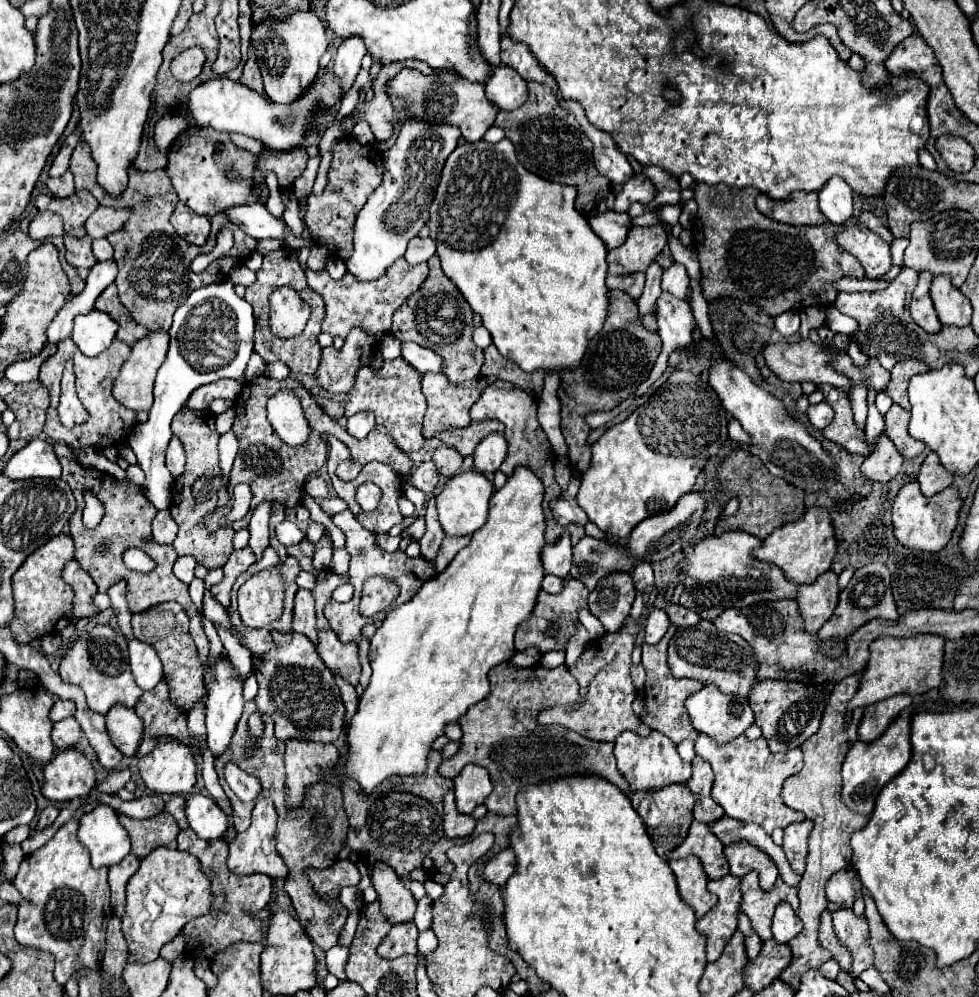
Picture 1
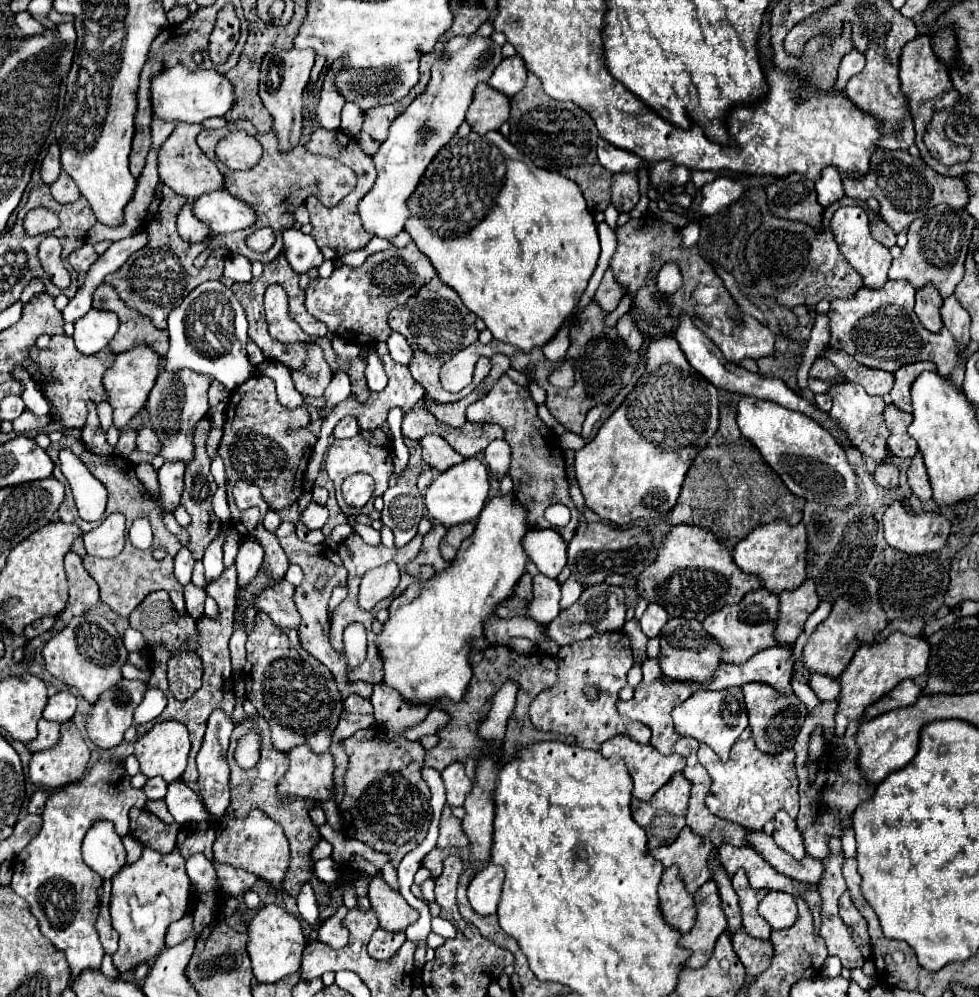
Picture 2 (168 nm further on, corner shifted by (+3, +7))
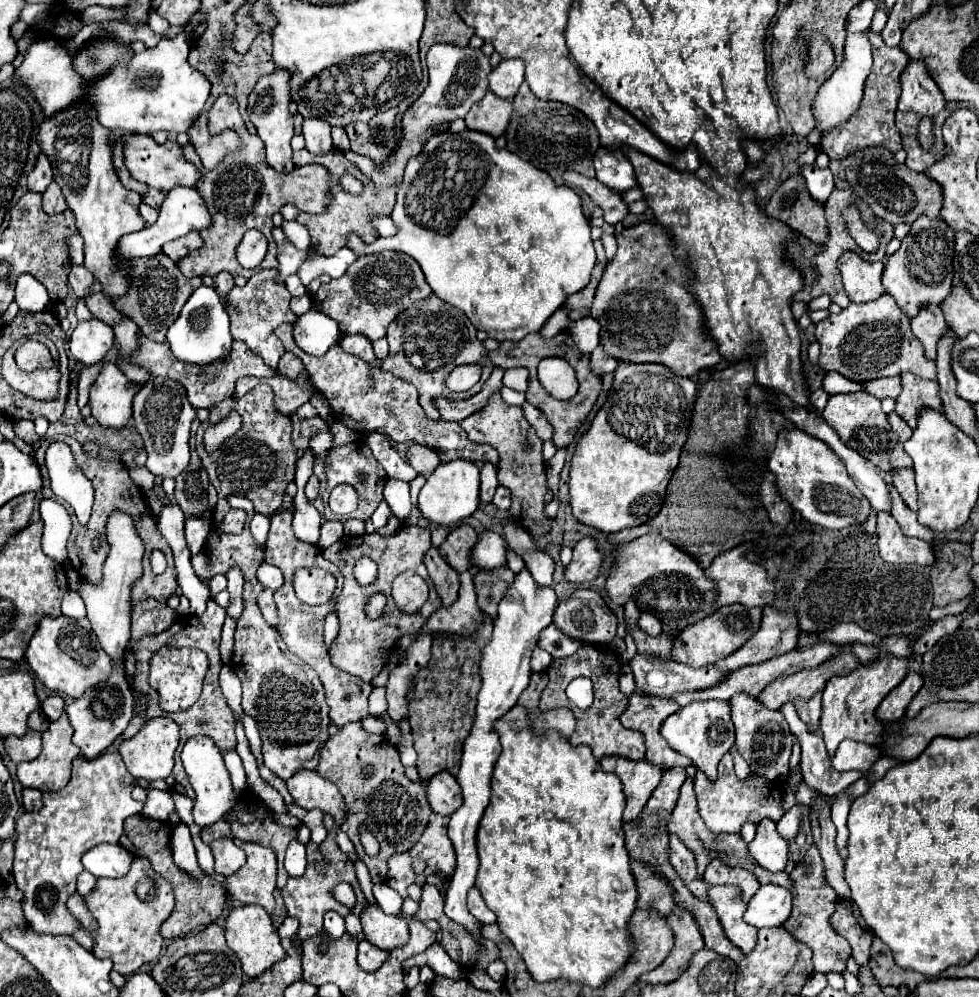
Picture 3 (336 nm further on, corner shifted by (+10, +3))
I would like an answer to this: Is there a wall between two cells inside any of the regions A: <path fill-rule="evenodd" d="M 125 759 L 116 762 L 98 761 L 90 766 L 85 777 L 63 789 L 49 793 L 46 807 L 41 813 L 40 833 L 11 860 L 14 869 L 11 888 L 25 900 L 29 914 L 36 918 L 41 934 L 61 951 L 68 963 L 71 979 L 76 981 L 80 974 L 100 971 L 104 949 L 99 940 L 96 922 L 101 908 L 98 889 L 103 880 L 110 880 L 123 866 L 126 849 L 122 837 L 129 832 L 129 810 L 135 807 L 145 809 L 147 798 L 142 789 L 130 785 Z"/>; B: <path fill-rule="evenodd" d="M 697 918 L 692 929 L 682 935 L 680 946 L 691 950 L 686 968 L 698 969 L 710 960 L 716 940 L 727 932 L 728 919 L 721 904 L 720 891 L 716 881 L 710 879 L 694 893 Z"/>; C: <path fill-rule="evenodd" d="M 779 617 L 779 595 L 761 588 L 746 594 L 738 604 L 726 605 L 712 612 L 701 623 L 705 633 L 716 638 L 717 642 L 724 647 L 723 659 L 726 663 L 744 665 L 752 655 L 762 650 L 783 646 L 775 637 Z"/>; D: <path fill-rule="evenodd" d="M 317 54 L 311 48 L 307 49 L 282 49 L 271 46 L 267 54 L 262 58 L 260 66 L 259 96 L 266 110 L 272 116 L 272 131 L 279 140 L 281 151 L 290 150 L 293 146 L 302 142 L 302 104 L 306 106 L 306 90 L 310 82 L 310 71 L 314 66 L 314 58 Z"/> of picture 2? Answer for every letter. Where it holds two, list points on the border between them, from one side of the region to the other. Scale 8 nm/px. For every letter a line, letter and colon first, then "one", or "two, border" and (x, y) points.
A: two, border (121, 838), (106, 818), (98, 818), (84, 834), (80, 848), (83, 861), (103, 879)
B: one
C: one
D: one

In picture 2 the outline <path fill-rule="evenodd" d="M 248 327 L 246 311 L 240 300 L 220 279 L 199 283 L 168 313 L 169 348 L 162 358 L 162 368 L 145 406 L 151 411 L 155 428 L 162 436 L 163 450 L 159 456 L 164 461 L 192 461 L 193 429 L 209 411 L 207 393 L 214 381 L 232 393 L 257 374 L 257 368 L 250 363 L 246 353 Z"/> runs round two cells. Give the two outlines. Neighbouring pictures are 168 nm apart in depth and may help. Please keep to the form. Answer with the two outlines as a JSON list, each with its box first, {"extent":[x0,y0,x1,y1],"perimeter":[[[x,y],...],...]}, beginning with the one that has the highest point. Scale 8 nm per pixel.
[{"extent":[162,279,257,393],"perimeter":[[[220,279],[199,283],[179,306],[168,313],[169,348],[162,358],[162,368],[170,374],[179,374],[184,369],[208,374],[232,393],[257,374],[257,368],[250,363],[246,353],[248,327],[246,311],[232,288],[225,286]]]},{"extent":[147,369,215,463],"perimeter":[[[159,369],[155,385],[148,395],[147,410],[151,411],[156,430],[159,430],[163,441],[163,450],[159,456],[165,460],[182,460],[188,463],[193,459],[193,429],[200,418],[209,411],[207,396],[210,385],[215,379],[208,374],[199,374],[192,370],[181,370],[179,374],[165,373]]]}]

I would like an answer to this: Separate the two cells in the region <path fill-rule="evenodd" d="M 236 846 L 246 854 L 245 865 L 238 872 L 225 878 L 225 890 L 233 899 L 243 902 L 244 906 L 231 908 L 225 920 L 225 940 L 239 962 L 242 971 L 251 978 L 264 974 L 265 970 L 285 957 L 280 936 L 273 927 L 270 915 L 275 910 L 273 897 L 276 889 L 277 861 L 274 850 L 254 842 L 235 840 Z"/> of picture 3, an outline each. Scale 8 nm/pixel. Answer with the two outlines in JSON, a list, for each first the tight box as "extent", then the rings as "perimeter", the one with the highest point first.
[{"extent":[225,840,277,915],"perimeter":[[[241,840],[234,844],[244,850],[246,862],[238,872],[225,878],[226,893],[243,904],[258,904],[273,915],[277,878],[274,850]]]},{"extent":[225,904,285,978],"perimeter":[[[245,904],[239,908],[231,908],[225,920],[225,940],[239,962],[242,971],[251,978],[264,974],[265,970],[285,957],[280,936],[273,927],[270,914],[258,904]]]}]

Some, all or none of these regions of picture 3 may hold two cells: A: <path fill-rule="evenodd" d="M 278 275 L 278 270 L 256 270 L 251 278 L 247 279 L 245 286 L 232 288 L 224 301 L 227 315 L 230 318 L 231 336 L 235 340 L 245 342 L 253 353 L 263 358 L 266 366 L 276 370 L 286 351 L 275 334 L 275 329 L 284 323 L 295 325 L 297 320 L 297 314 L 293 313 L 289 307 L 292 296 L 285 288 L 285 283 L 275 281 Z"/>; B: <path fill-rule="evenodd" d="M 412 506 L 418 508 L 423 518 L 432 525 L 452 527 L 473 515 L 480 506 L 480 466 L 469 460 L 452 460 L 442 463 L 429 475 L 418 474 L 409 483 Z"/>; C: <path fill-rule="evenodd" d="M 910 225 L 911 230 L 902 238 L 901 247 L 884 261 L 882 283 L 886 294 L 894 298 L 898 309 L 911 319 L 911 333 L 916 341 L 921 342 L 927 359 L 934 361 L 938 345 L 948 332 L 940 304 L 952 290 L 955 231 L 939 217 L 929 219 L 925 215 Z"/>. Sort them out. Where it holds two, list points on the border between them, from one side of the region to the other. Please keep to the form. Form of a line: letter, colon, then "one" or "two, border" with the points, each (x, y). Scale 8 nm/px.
A: one
B: two, border (427, 475), (417, 496), (418, 507)
C: two, border (939, 305), (928, 304), (911, 319)

